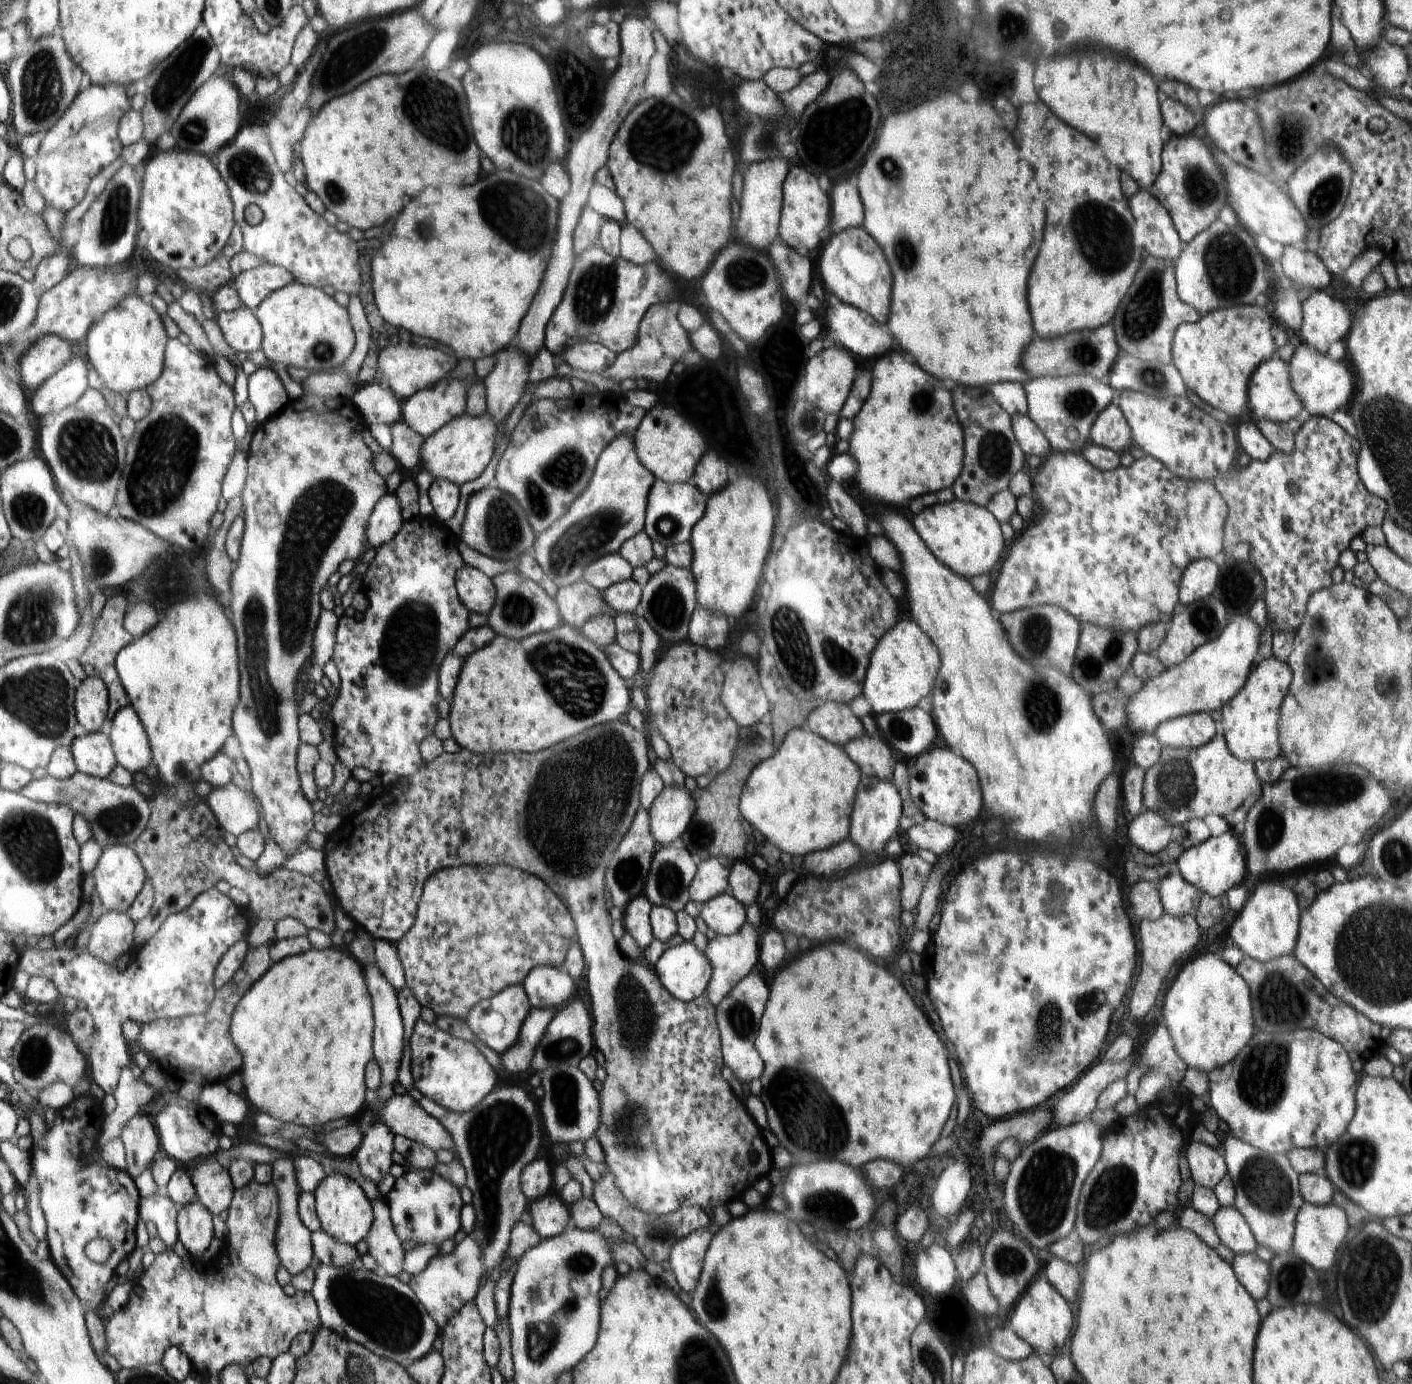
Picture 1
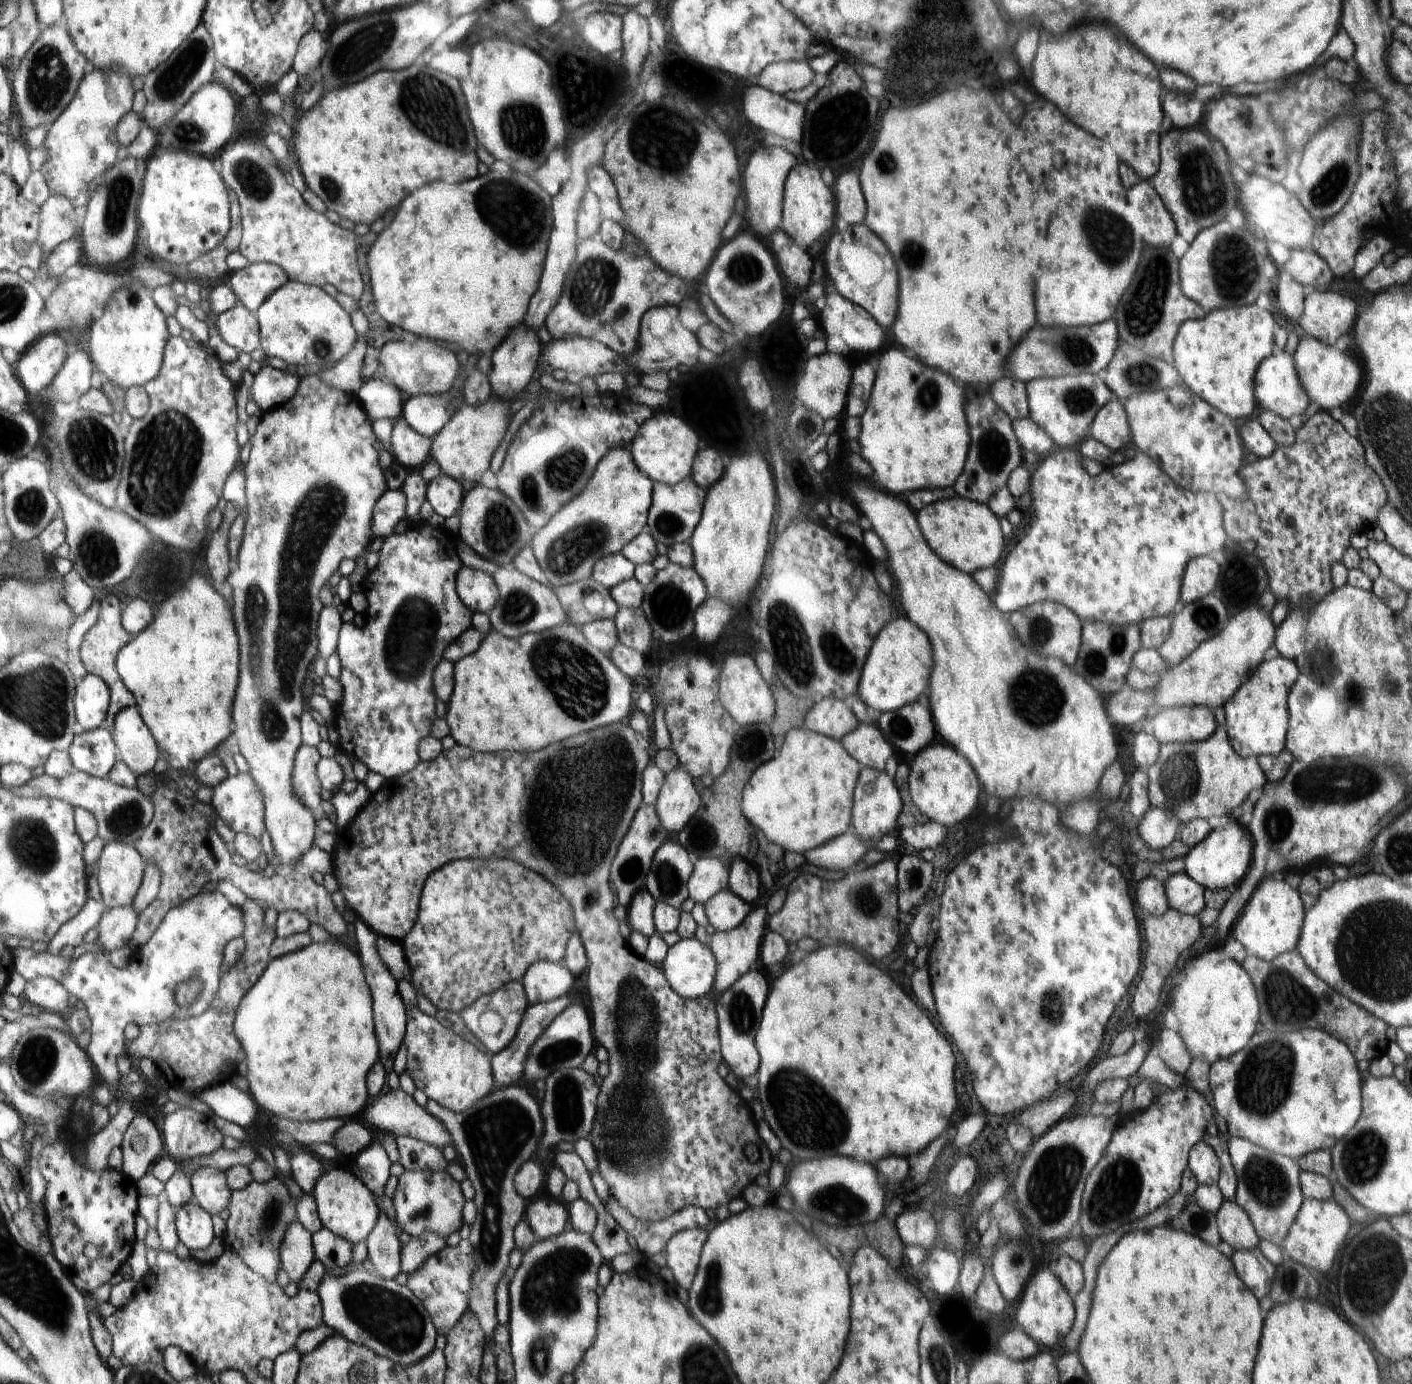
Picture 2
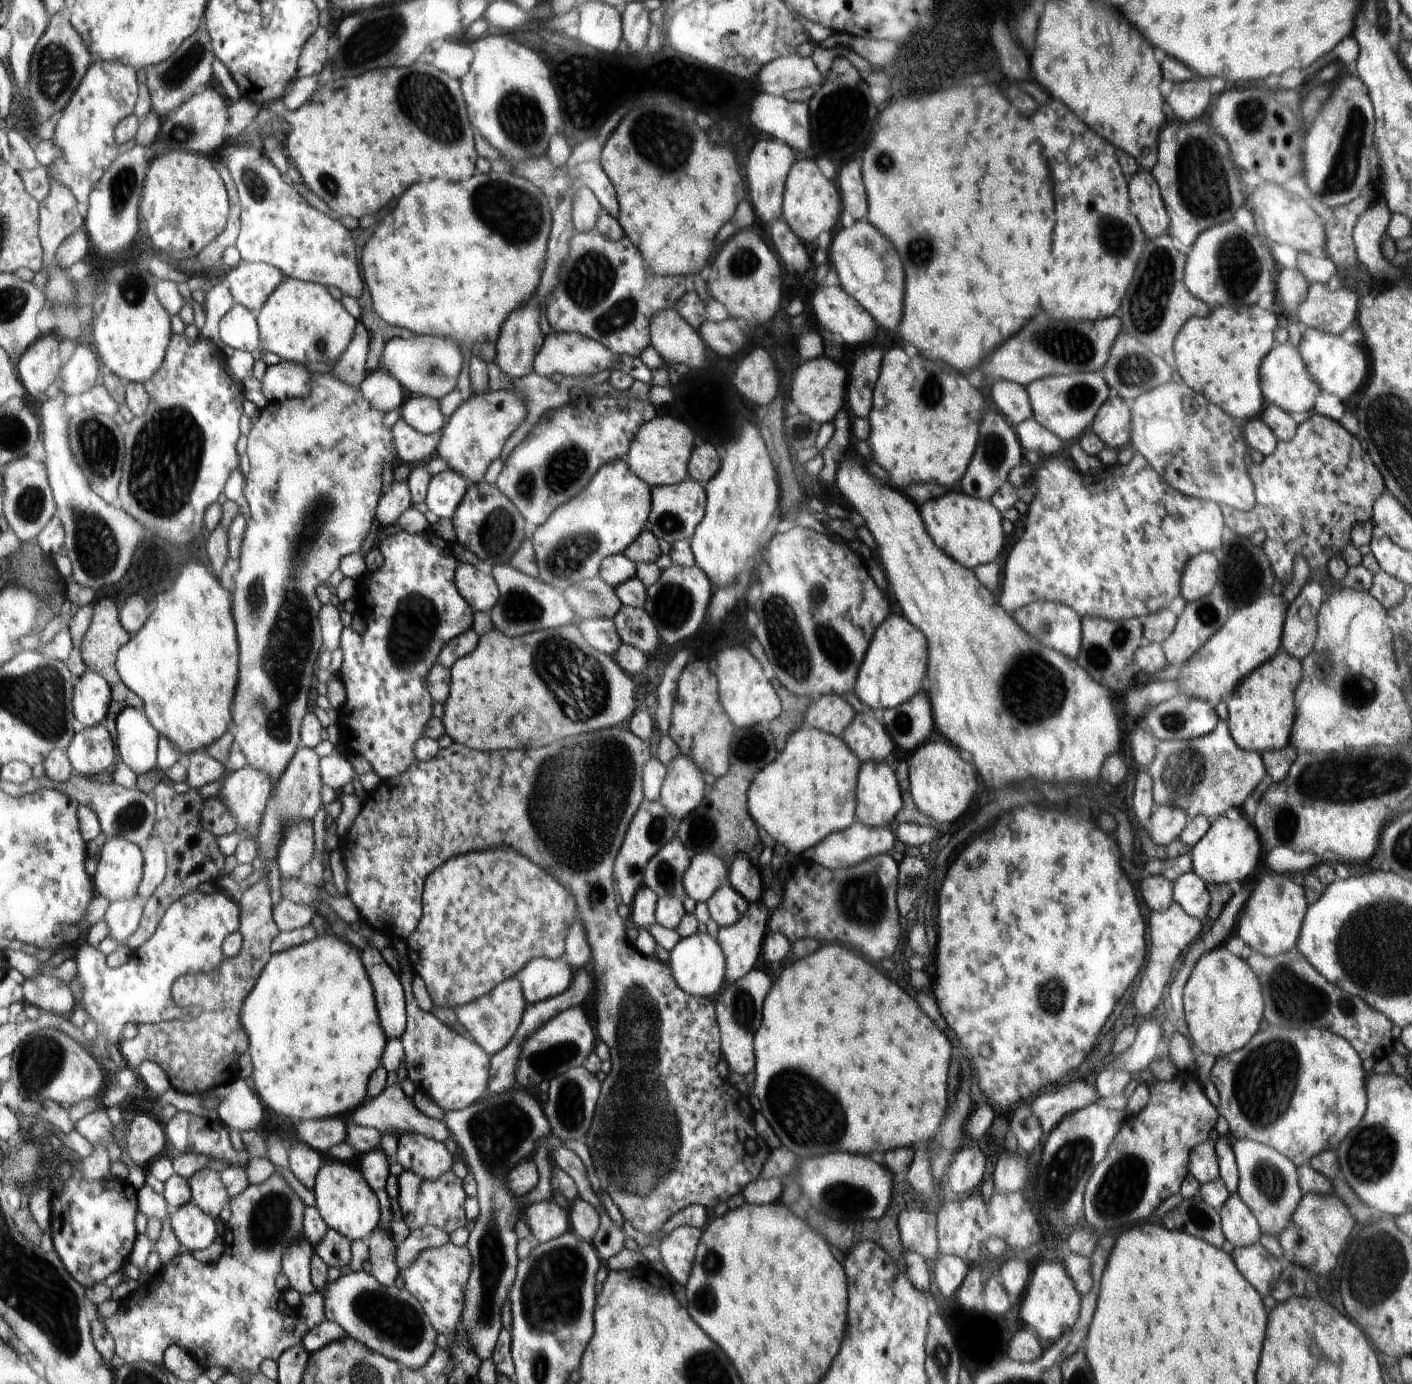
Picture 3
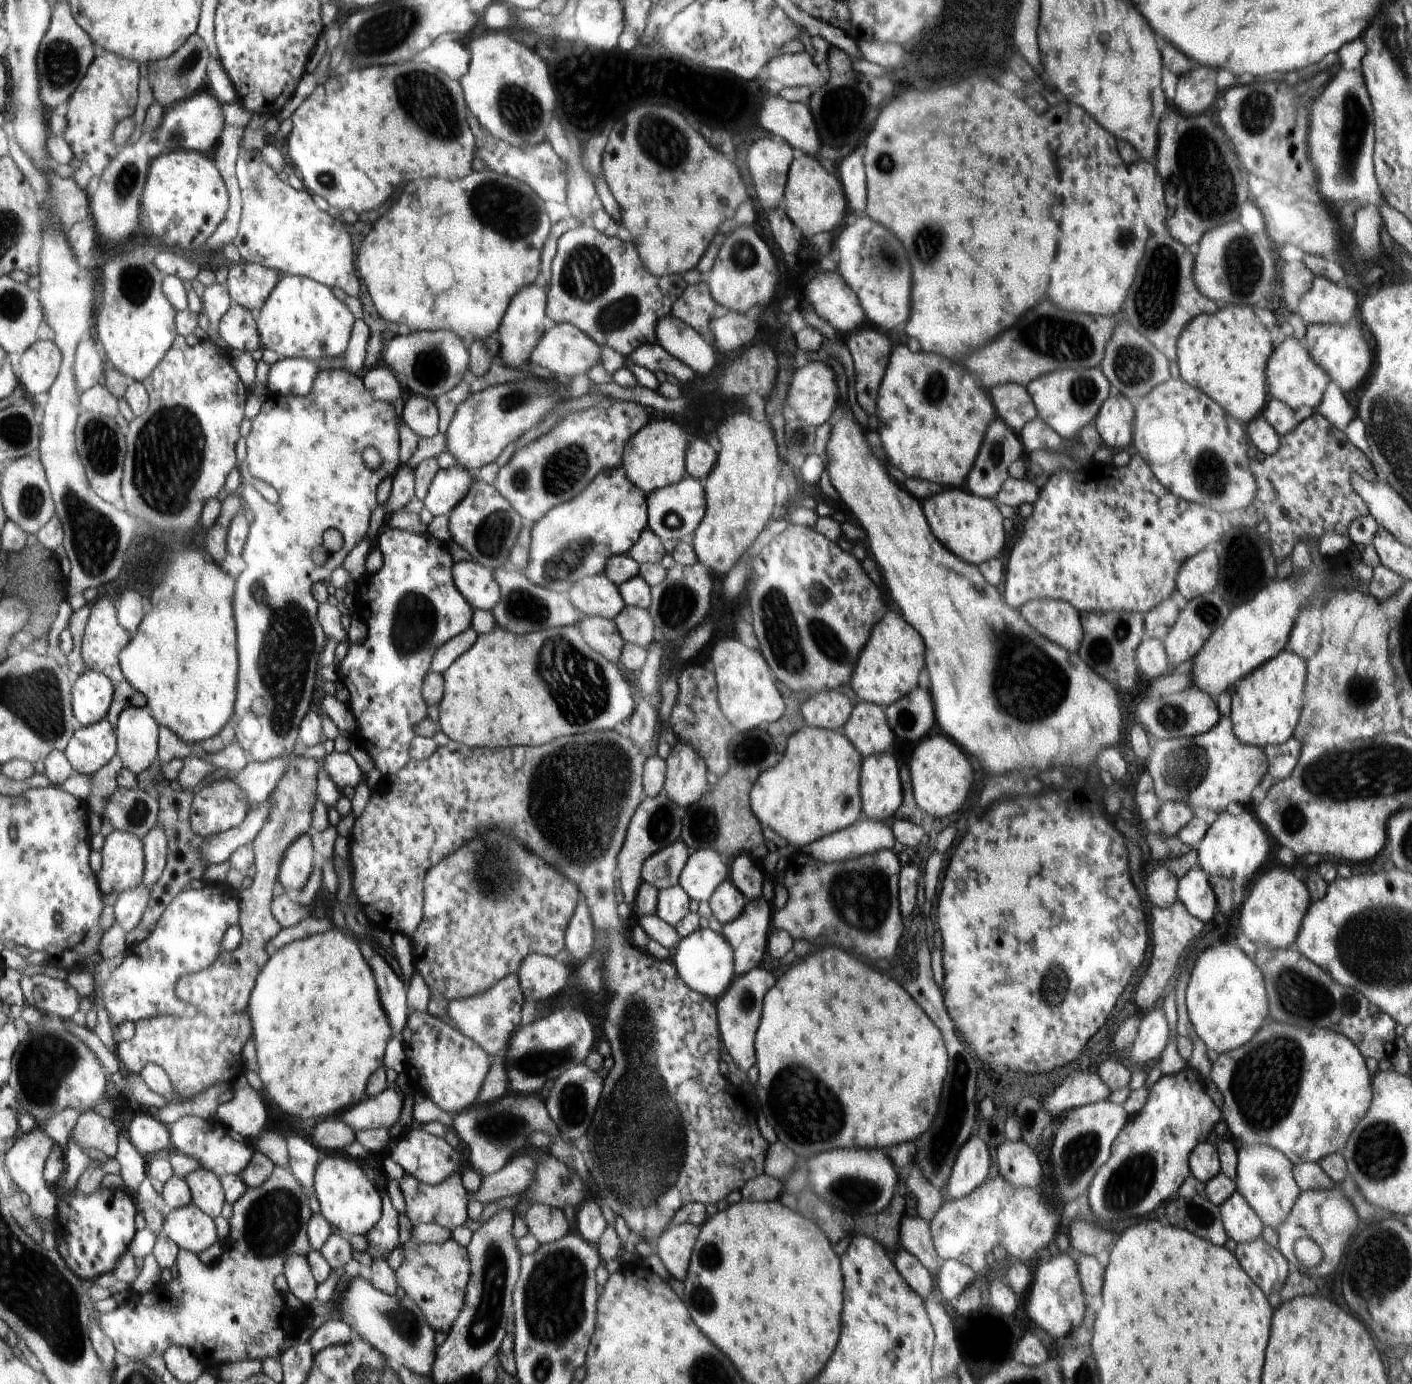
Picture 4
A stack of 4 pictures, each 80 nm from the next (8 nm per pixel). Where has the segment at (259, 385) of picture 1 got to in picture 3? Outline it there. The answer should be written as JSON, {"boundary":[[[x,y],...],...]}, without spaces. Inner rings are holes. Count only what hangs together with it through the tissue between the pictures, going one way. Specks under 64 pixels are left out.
{"boundary":[[[288,361],[270,365],[260,381],[262,394],[266,396],[268,403],[303,397],[310,388],[310,374],[305,366]]]}

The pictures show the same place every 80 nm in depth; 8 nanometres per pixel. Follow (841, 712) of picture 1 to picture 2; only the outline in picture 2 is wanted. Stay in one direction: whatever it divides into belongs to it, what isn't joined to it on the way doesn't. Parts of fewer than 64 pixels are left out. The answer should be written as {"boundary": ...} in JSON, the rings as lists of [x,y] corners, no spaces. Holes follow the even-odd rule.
{"boundary":[[[823,697],[813,700],[813,705],[805,716],[804,726],[840,741],[858,727],[858,720],[842,700],[836,697]]]}

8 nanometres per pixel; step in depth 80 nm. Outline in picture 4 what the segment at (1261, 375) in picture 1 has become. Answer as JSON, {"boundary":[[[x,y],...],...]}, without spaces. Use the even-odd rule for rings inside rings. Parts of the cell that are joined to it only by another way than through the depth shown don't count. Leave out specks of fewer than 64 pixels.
{"boundary":[[[1293,336],[1287,337],[1271,354],[1267,362],[1265,379],[1269,398],[1282,401],[1293,411],[1303,406],[1316,410],[1331,381],[1327,373],[1312,360],[1304,344]]]}

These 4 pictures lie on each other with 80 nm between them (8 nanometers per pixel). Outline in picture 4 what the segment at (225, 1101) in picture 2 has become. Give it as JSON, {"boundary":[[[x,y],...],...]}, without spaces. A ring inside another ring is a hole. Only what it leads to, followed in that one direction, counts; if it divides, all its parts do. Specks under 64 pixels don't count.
{"boundary":[[[242,1074],[228,1089],[232,1091],[232,1099],[217,1108],[214,1119],[246,1140],[258,1139],[266,1124],[264,1103]]]}

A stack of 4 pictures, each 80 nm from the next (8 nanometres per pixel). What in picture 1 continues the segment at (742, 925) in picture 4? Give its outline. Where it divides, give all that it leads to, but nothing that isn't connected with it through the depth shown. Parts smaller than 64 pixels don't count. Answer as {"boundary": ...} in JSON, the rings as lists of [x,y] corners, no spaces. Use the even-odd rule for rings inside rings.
{"boundary":[[[746,920],[743,928],[732,935],[718,934],[712,940],[709,940],[709,944],[704,950],[708,960],[712,962],[712,969],[714,970],[714,974],[711,976],[711,984],[706,992],[714,1006],[721,1004],[735,989],[736,984],[748,977],[748,974],[754,968],[754,964],[758,962],[758,936],[756,936],[756,930],[750,924]]]}

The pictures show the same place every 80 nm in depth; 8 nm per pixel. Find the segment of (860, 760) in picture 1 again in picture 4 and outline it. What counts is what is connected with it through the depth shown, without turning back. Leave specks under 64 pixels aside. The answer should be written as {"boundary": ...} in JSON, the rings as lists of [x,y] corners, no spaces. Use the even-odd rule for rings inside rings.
{"boundary":[[[866,701],[856,704],[842,733],[859,749],[864,759],[886,753],[888,746],[894,742],[885,709]]]}

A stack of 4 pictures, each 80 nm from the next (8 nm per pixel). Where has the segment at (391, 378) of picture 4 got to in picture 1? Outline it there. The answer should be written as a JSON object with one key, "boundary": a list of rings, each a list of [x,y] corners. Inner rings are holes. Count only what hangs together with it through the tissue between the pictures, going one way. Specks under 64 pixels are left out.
{"boundary":[[[378,380],[360,385],[354,399],[367,428],[372,424],[392,426],[402,420],[402,400]]]}

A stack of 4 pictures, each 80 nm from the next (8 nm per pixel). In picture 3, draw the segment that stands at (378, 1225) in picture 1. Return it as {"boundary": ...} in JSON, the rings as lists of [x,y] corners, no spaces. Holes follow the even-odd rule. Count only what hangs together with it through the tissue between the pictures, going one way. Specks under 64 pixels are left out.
{"boundary":[[[382,1229],[374,1232],[368,1246],[371,1275],[383,1285],[394,1285],[400,1270],[396,1264],[397,1243],[391,1232]]]}

